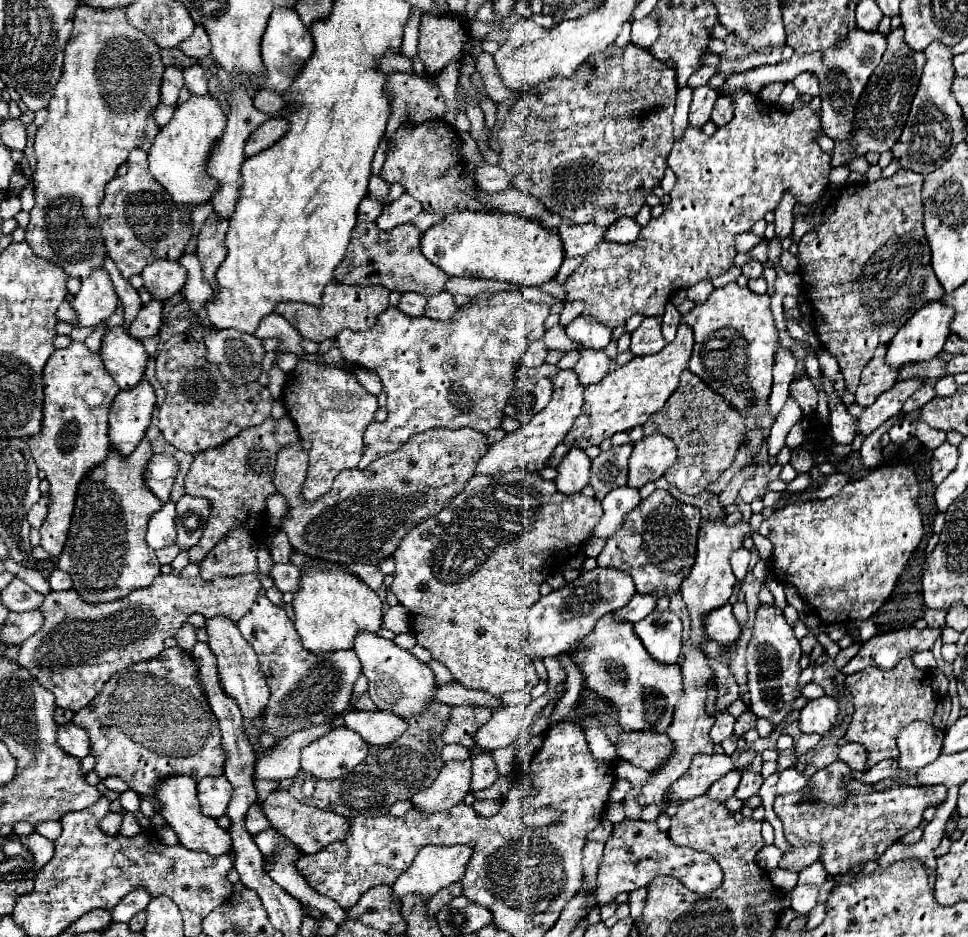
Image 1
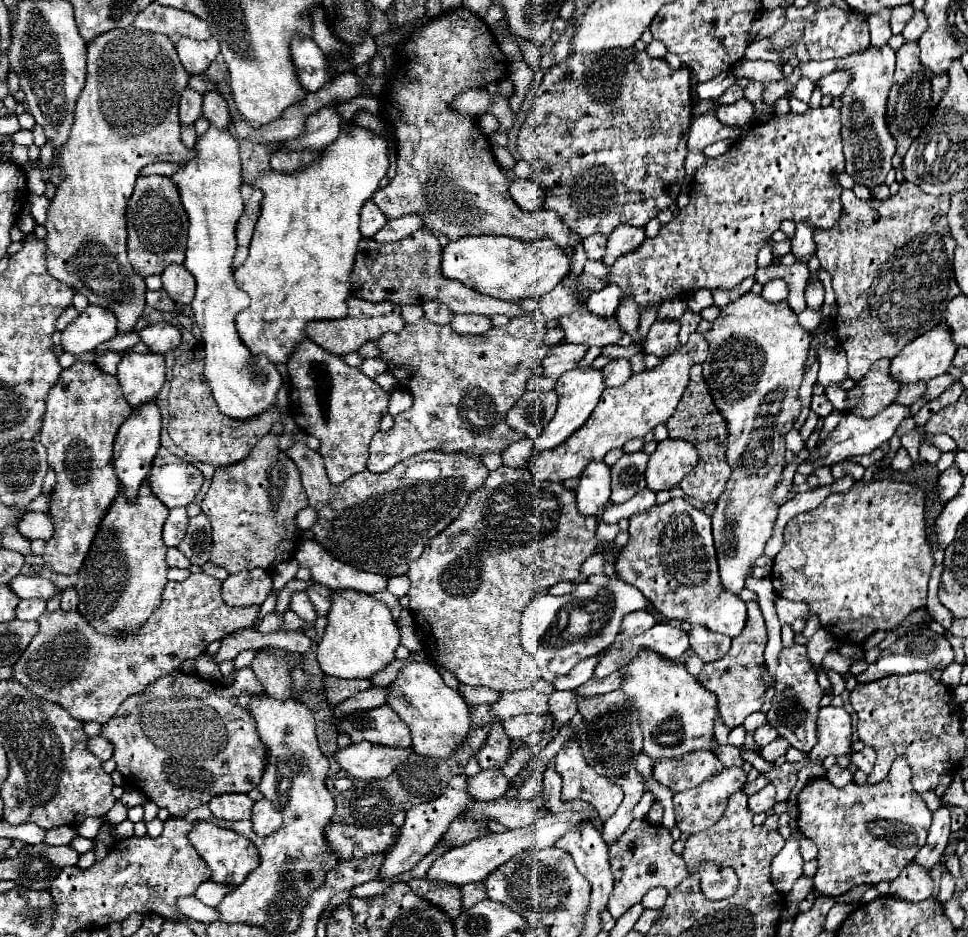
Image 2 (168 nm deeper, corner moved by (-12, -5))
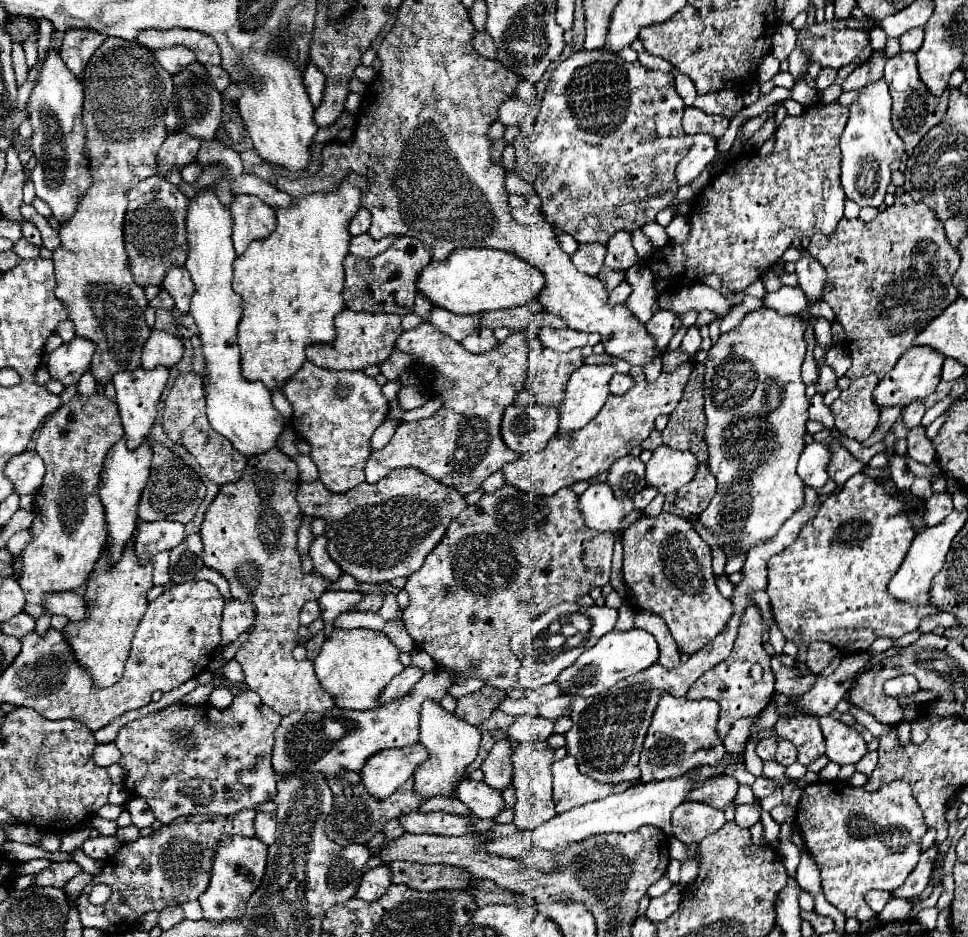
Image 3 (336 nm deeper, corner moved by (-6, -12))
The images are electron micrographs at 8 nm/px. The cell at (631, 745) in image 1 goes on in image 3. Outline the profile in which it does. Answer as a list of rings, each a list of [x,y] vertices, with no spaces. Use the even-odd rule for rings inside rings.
[[[717,776],[717,778],[701,782],[689,794],[689,800],[705,802],[705,804],[709,804],[713,808],[725,810],[733,802],[735,794],[737,794],[737,782],[731,776]]]

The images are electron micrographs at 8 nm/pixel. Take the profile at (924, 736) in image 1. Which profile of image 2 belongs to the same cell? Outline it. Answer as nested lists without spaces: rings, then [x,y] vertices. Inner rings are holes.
[[[941,803],[941,807],[933,813],[933,825],[929,829],[927,843],[915,855],[915,861],[921,867],[925,867],[927,871],[931,871],[937,865],[939,857],[943,855],[943,849],[945,849],[949,833],[951,833],[949,823],[951,823],[951,809],[947,803]]]

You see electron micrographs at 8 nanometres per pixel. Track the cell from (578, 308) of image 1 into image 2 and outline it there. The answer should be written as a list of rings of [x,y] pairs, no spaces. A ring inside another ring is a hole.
[[[607,285],[605,289],[595,291],[587,299],[585,305],[587,305],[589,313],[593,313],[597,317],[611,317],[611,315],[615,315],[615,309],[619,305],[619,295],[621,295],[621,289],[619,287]]]

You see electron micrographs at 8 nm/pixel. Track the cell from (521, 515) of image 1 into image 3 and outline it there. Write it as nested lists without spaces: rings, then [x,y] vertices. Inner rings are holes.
[[[505,484],[501,490],[481,496],[481,500],[475,506],[465,508],[449,524],[443,540],[427,556],[421,570],[417,570],[413,576],[409,576],[407,586],[405,586],[405,590],[409,592],[409,604],[403,610],[405,628],[407,628],[409,636],[417,642],[417,646],[421,650],[425,650],[437,662],[437,666],[447,668],[449,672],[455,672],[455,674],[471,674],[473,678],[485,680],[485,684],[489,684],[489,686],[511,692],[511,690],[517,688],[517,672],[519,672],[519,660],[509,648],[511,634],[525,628],[525,626],[529,626],[537,616],[547,612],[547,608],[551,608],[555,604],[561,604],[561,602],[577,602],[577,598],[589,594],[591,588],[605,586],[609,582],[609,574],[611,574],[613,542],[615,542],[615,534],[611,534],[611,532],[593,532],[591,528],[585,528],[585,520],[583,520],[581,510],[579,510],[579,496],[571,488],[561,488],[553,496],[531,496],[531,494],[525,494],[525,492]]]

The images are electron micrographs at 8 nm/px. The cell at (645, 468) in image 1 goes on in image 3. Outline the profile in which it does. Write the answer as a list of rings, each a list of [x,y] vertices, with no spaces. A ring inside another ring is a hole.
[[[669,446],[653,450],[653,458],[647,462],[647,484],[657,488],[659,494],[677,492],[697,472],[697,458],[691,452],[679,452]]]

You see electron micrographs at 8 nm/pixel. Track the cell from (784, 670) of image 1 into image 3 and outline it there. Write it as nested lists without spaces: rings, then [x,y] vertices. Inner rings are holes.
[[[797,714],[791,718],[779,718],[775,728],[785,740],[791,740],[797,746],[799,764],[809,766],[813,760],[825,754],[825,738],[815,716]]]

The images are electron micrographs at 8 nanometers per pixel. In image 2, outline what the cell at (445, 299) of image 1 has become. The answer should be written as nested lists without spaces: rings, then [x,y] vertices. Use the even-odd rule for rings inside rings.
[[[455,313],[451,319],[451,329],[457,331],[459,335],[479,335],[485,333],[487,329],[491,329],[491,321],[489,317],[479,317],[479,315],[459,315]]]

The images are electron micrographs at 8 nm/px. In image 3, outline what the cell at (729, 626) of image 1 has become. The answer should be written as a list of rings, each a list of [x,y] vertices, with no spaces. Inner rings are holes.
[[[667,512],[657,518],[641,516],[625,530],[623,552],[623,580],[635,608],[661,616],[683,654],[699,652],[725,628],[733,604],[717,590],[711,550],[689,520]]]

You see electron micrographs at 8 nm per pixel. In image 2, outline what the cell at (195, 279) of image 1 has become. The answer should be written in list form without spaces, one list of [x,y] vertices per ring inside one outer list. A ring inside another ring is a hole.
[[[209,125],[209,129],[195,141],[195,157],[179,163],[171,181],[177,185],[189,217],[185,267],[197,279],[197,293],[191,309],[195,325],[203,335],[205,377],[221,413],[233,419],[249,419],[277,401],[281,375],[271,361],[253,359],[253,353],[243,345],[235,329],[235,315],[249,305],[249,295],[237,289],[231,271],[237,247],[235,225],[243,213],[243,199],[239,193],[243,179],[237,139],[229,129],[215,129],[215,125]]]

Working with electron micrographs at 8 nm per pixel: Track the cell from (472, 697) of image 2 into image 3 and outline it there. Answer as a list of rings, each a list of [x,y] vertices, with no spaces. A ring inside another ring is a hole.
[[[503,698],[499,704],[499,710],[511,714],[511,716],[525,716],[525,714],[537,714],[537,706],[531,704],[527,698],[523,700],[511,700],[511,698]]]

